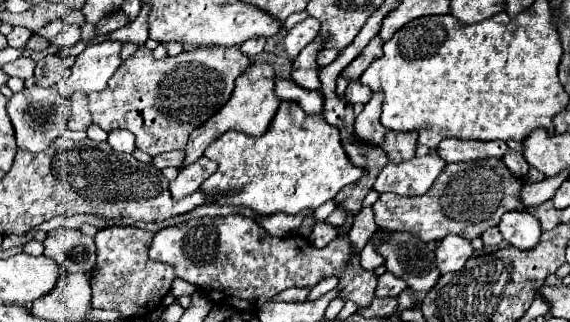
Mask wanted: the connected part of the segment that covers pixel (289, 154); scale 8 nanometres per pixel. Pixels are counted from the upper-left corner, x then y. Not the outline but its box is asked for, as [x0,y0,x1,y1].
[200,102,366,216]

